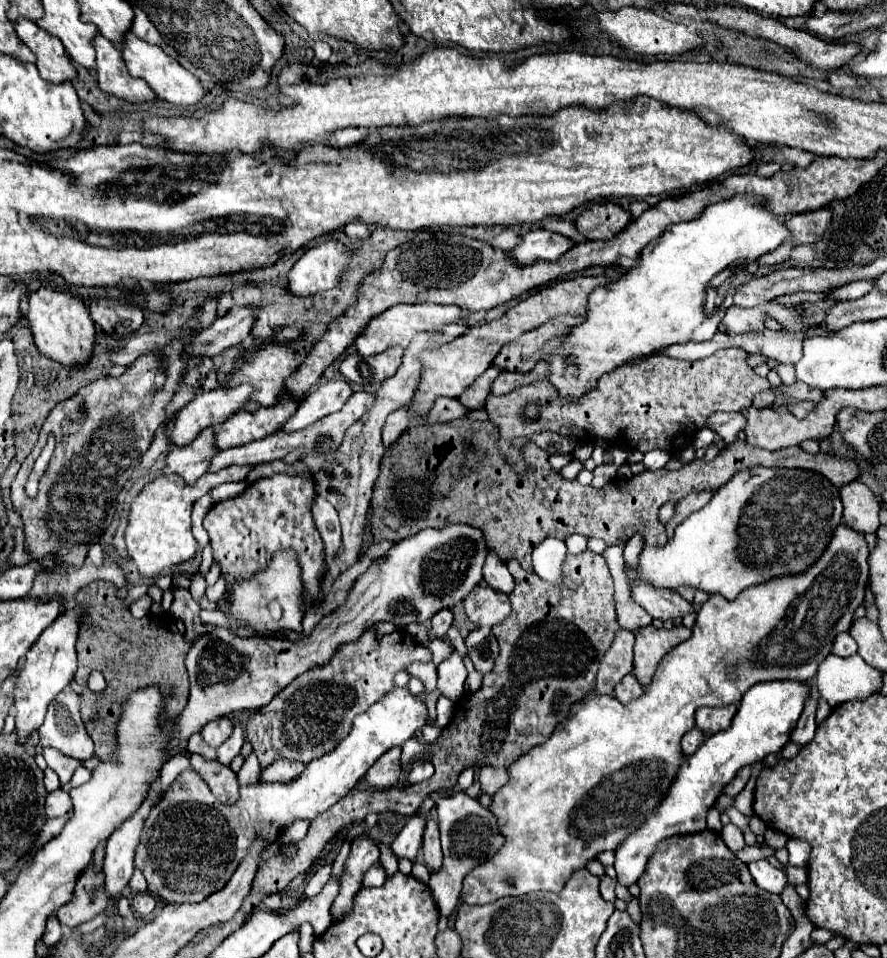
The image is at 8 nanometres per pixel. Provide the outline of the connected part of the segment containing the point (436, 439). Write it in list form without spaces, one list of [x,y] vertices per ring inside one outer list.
[[[469,417],[453,419],[447,423],[435,423],[435,425],[417,425],[407,429],[399,439],[409,439],[409,441],[395,441],[391,447],[387,447],[383,459],[381,459],[381,471],[373,489],[373,499],[371,499],[371,531],[375,537],[381,539],[391,539],[391,541],[401,541],[403,537],[417,535],[423,529],[441,529],[447,523],[467,523],[483,531],[485,543],[503,559],[507,561],[509,557],[519,559],[521,567],[529,573],[533,573],[531,565],[531,553],[537,545],[541,545],[547,537],[557,537],[557,539],[567,539],[573,533],[579,533],[583,537],[599,537],[611,547],[613,543],[629,541],[633,533],[641,533],[645,543],[643,547],[663,547],[667,541],[665,535],[665,525],[659,523],[657,513],[659,507],[667,501],[679,501],[681,497],[693,493],[693,491],[717,491],[723,487],[723,483],[729,481],[737,471],[745,467],[799,467],[799,469],[809,469],[825,475],[835,487],[841,487],[861,475],[859,465],[853,459],[839,459],[835,455],[827,453],[807,453],[801,447],[785,447],[779,451],[767,451],[767,449],[757,449],[747,445],[741,439],[735,439],[729,447],[725,447],[713,461],[699,461],[695,459],[693,463],[677,469],[677,471],[645,471],[641,475],[633,475],[631,479],[613,479],[601,489],[593,489],[591,485],[581,485],[579,481],[567,481],[561,477],[561,473],[553,471],[549,465],[549,453],[537,447],[535,443],[527,443],[523,447],[523,459],[525,463],[525,473],[519,475],[511,469],[507,459],[501,455],[499,449],[499,433],[497,427],[491,421],[477,421]]]

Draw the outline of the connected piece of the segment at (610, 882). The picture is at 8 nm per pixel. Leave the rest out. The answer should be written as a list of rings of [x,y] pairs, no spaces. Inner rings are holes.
[[[604,875],[603,877],[600,878],[599,890],[601,896],[605,900],[609,902],[614,902],[614,900],[616,899],[615,885],[616,880],[614,878],[611,878],[607,875]]]

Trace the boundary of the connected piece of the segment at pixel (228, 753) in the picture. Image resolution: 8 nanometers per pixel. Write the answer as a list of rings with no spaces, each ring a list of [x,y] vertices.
[[[235,725],[235,731],[233,731],[233,735],[221,745],[221,747],[217,747],[217,755],[219,755],[219,763],[223,763],[223,765],[229,765],[231,761],[233,761],[233,757],[239,753],[239,749],[241,749],[241,745],[243,745],[243,735],[245,735],[245,731],[243,731],[243,727],[239,727],[239,725]]]

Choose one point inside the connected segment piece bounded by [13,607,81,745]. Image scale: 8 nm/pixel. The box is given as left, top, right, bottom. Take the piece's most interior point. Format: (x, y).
(49, 666)

